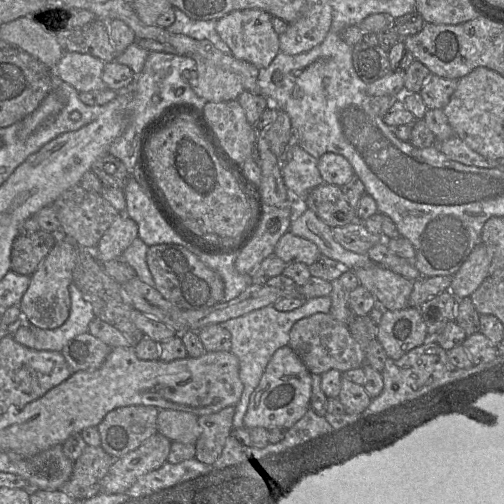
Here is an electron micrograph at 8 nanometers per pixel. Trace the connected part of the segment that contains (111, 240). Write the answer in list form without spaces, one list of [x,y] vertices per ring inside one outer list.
[[[122,214],[103,234],[92,250],[100,262],[110,261],[122,253],[138,237],[138,225],[126,214]]]

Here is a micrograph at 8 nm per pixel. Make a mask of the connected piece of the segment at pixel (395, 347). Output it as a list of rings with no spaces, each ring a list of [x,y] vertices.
[[[419,308],[384,310],[377,325],[376,339],[383,346],[386,355],[399,359],[411,349],[429,340],[426,324]]]

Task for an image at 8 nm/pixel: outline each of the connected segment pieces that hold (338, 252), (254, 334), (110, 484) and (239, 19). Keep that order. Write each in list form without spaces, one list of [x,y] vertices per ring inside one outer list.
[[[307,209],[291,222],[289,231],[296,236],[312,241],[323,256],[337,261],[344,269],[354,270],[377,265],[367,254],[358,254],[343,248],[333,238],[332,228],[311,209]]]
[[[330,296],[305,299],[303,305],[292,311],[282,312],[272,305],[249,312],[243,316],[229,319],[220,325],[231,334],[230,351],[237,356],[240,364],[240,379],[243,383],[243,393],[235,405],[233,429],[243,427],[243,421],[248,409],[249,399],[258,386],[261,377],[275,351],[289,343],[290,330],[300,319],[315,313],[329,313],[331,308]]]
[[[155,433],[138,448],[115,459],[101,482],[101,492],[125,493],[140,477],[167,462],[172,442]]]
[[[260,9],[236,10],[217,20],[216,31],[235,58],[263,69],[267,68],[280,52],[279,35],[273,28],[272,18]]]

